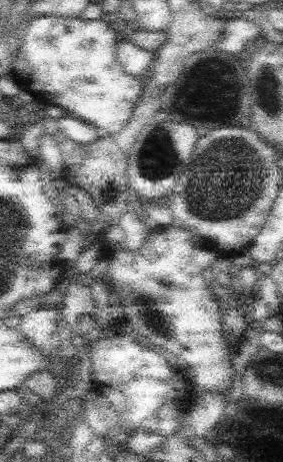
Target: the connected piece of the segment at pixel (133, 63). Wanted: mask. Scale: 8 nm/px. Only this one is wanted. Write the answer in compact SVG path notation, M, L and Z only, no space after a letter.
M122 37L116 47L116 59L126 73L130 73L134 77L146 77L156 59L156 53L146 51L146 49L138 47L136 43Z

